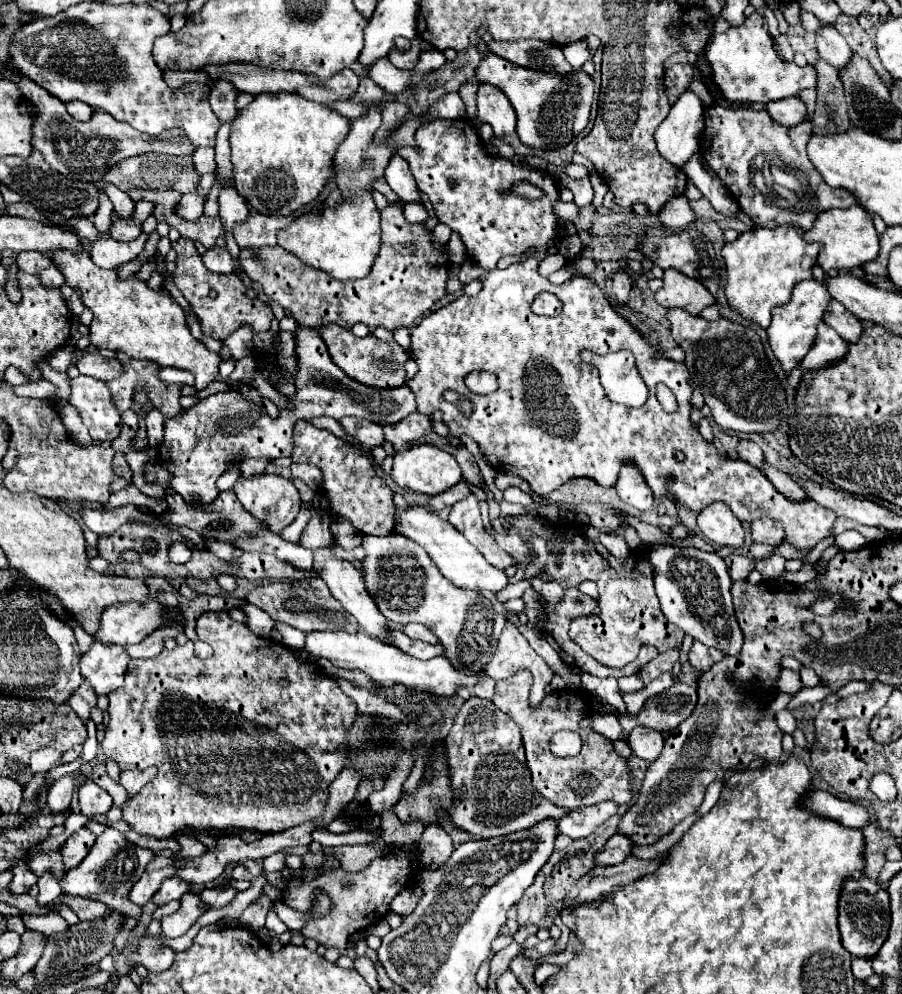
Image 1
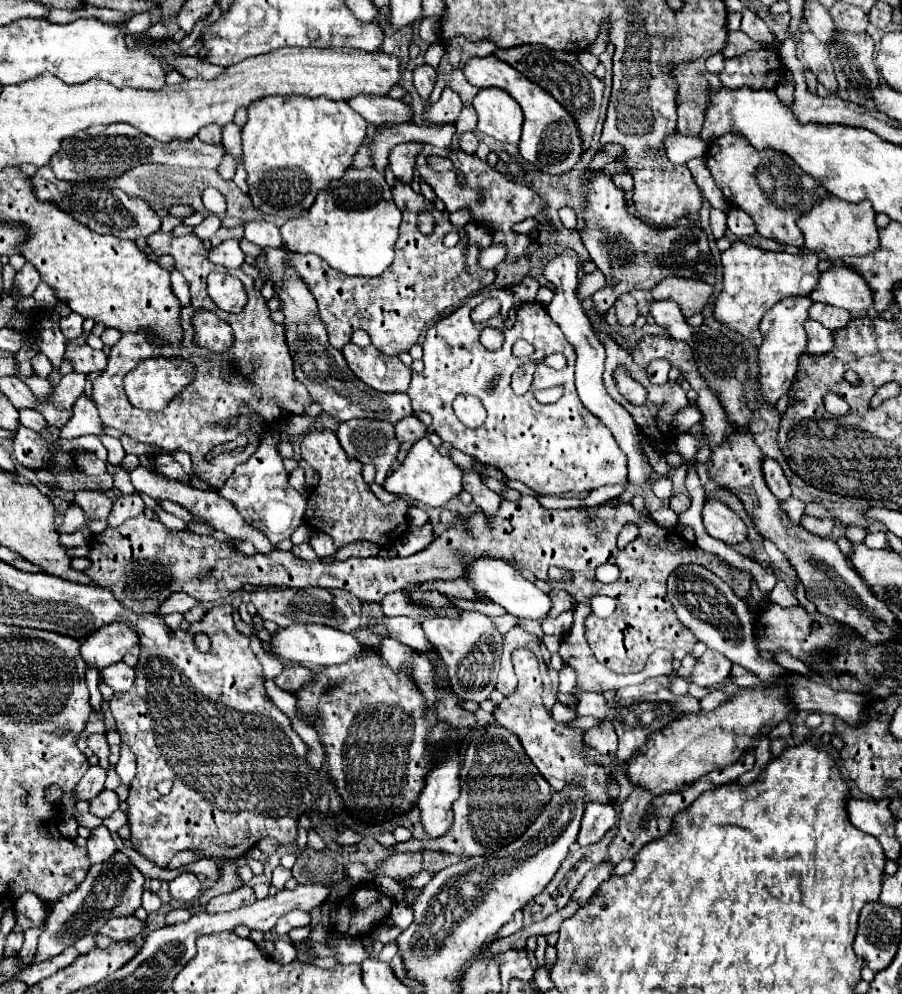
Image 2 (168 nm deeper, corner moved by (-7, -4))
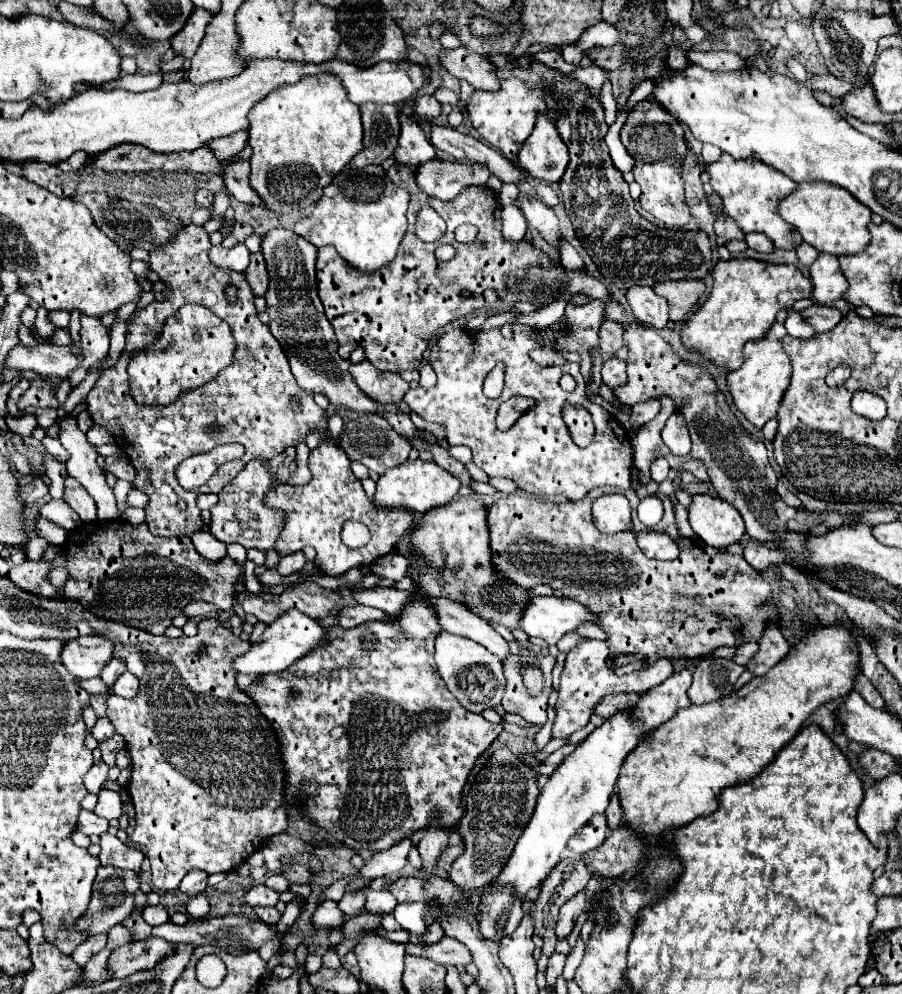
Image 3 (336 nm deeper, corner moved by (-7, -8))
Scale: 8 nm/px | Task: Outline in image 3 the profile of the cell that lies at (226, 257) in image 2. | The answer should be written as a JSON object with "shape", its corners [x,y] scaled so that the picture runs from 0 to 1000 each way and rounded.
{"shape":[[[263,245],[258,249],[247,249],[247,247],[236,247],[232,254],[232,260],[238,268],[254,270],[261,274],[269,274],[276,268],[276,252],[272,245]]]}

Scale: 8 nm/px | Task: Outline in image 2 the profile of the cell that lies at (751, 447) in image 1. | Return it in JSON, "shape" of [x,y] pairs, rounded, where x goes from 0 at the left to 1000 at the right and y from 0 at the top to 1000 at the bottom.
{"shape":[[[855,461],[846,463],[846,479],[848,479],[850,491],[861,499],[861,503],[873,503],[877,499],[875,485],[873,485],[866,469],[861,465],[857,465]]]}

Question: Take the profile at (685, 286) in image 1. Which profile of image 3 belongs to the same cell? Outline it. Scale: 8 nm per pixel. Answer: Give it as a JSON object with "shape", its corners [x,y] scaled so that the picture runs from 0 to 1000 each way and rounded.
{"shape":[[[742,282],[724,288],[726,296],[735,298],[742,306],[742,322],[755,324],[759,316],[773,306],[773,302],[782,296],[779,282]]]}

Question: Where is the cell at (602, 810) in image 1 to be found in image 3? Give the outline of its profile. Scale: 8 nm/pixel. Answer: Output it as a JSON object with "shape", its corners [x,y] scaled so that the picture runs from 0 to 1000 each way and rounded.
{"shape":[[[669,819],[664,821],[657,821],[635,843],[631,843],[629,847],[629,853],[635,857],[635,859],[649,859],[657,853],[664,853],[669,849],[669,845],[673,843],[673,825]]]}

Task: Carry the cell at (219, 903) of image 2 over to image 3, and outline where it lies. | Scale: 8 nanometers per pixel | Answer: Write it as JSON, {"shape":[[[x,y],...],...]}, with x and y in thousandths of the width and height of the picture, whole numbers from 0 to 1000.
{"shape":[[[287,889],[278,893],[276,897],[272,897],[272,903],[274,903],[274,909],[280,913],[283,911],[305,911],[309,907],[309,899],[294,889]]]}

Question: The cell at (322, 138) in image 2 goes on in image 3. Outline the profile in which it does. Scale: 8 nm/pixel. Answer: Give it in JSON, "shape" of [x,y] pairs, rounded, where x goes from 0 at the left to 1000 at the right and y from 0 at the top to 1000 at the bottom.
{"shape":[[[369,74],[336,76],[329,85],[316,85],[289,101],[276,117],[276,147],[280,149],[278,157],[278,187],[292,199],[296,211],[320,215],[347,207],[356,197],[358,189],[367,185],[374,169],[387,165],[387,161],[402,151],[402,127],[400,113],[385,99],[385,91],[378,80]]]}

